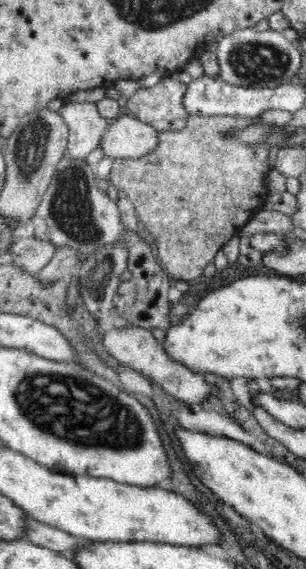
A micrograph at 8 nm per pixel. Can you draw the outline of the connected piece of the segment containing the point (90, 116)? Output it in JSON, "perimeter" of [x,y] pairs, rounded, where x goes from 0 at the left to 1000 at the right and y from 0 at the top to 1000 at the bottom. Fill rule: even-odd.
{"perimeter":[[[209,179],[190,195],[216,213],[222,264],[242,276],[278,276],[320,260],[333,237],[346,232],[363,211],[327,202],[314,181]]]}

